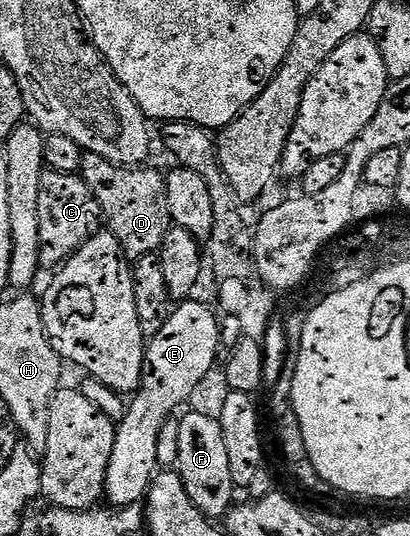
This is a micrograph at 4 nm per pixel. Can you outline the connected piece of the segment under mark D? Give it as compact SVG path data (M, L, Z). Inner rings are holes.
M85 154L79 171L87 188L91 188L95 200L101 206L104 225L105 222L109 225L106 226L108 233L116 236L122 252L129 260L160 251L171 225L165 174L145 169L149 168L116 166L114 162L103 160L103 156Z

